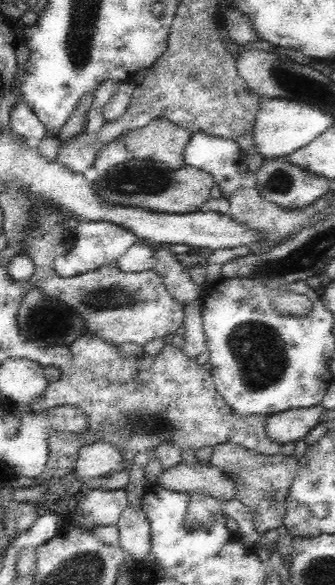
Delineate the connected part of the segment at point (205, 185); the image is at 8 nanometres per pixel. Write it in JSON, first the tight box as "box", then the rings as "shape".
{"box":[92,158,215,214],"shape":[[[130,158],[124,163],[114,165],[112,169],[108,169],[104,173],[104,177],[98,177],[96,183],[92,183],[96,187],[96,194],[100,199],[104,199],[106,203],[116,203],[122,207],[142,207],[142,209],[150,209],[150,211],[160,211],[161,214],[176,212],[194,212],[204,208],[205,202],[210,199],[210,189],[215,186],[212,175],[207,171],[190,167],[184,164],[180,169],[172,173],[168,167],[164,167],[162,163],[142,158]]]}

